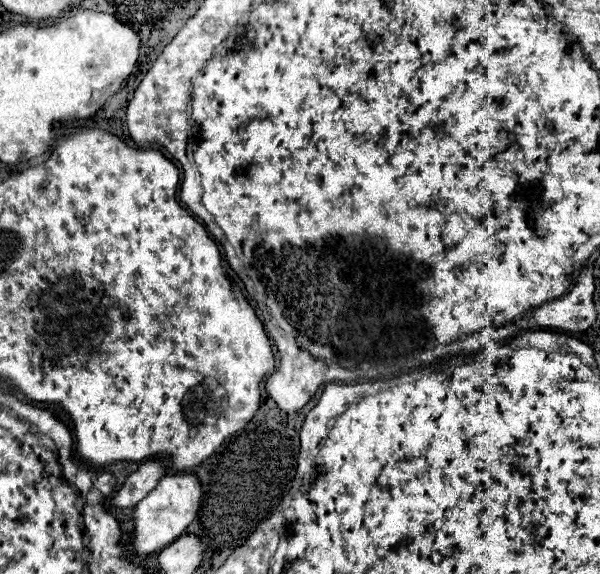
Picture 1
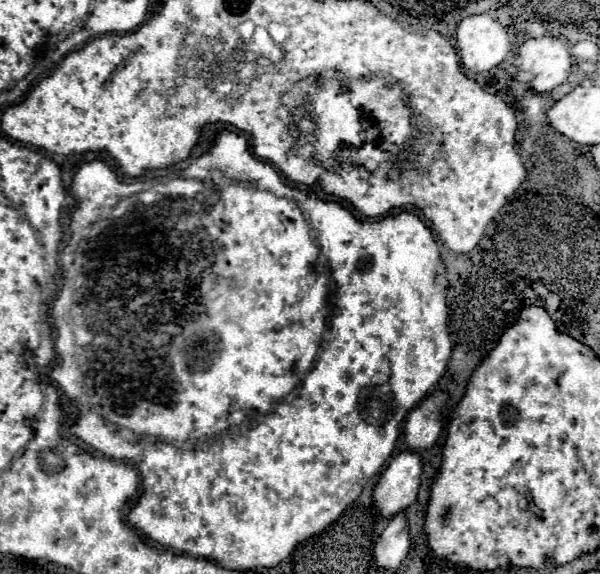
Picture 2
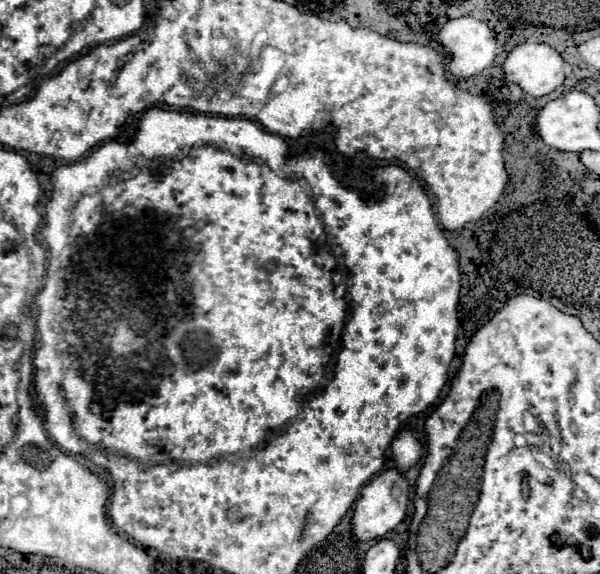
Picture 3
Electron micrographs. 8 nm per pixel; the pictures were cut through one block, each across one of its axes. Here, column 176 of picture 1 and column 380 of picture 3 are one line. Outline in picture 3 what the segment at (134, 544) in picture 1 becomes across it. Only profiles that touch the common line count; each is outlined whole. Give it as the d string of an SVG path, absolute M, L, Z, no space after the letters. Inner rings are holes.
M396 468L382 472L360 490L360 498L356 500L354 508L354 524L352 524L354 536L362 542L384 538L396 524L404 520L408 504L410 504L410 482Z

